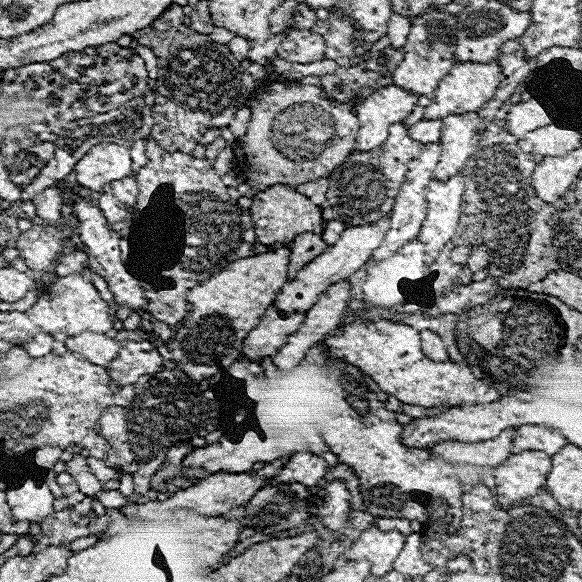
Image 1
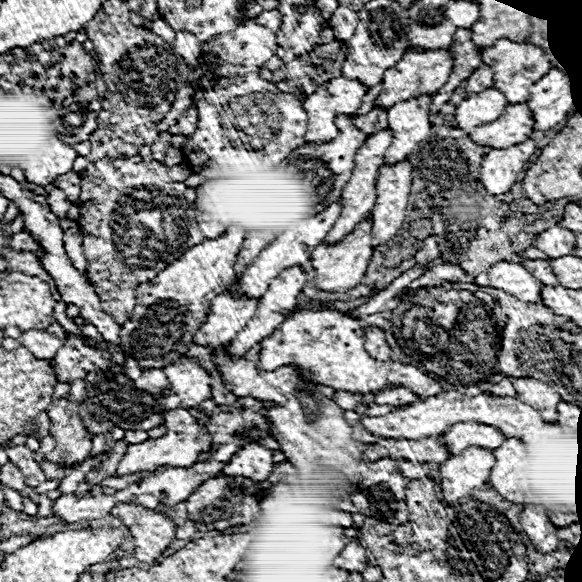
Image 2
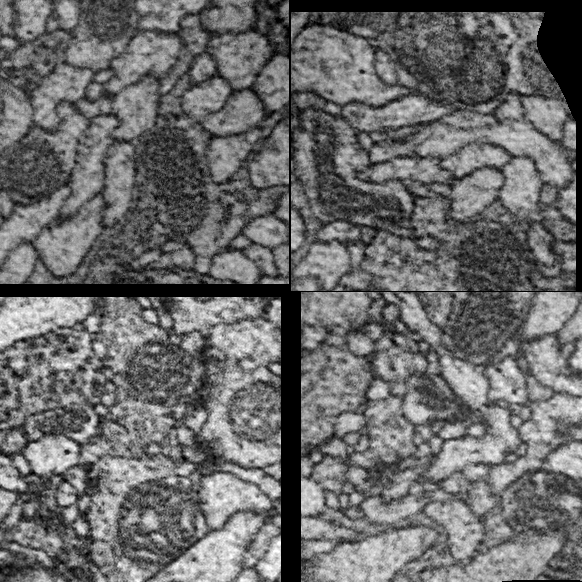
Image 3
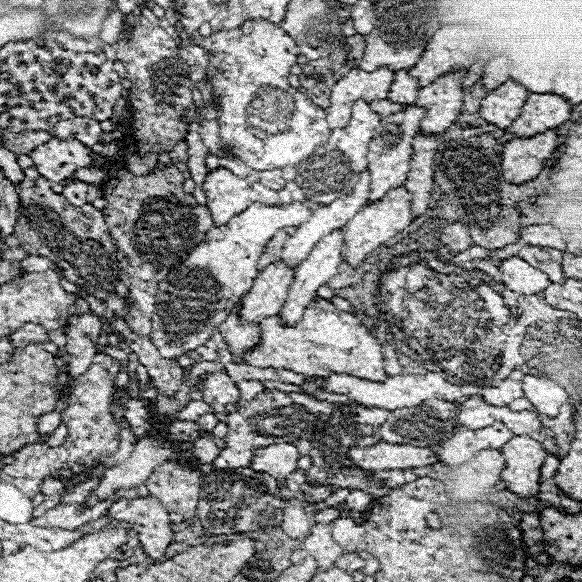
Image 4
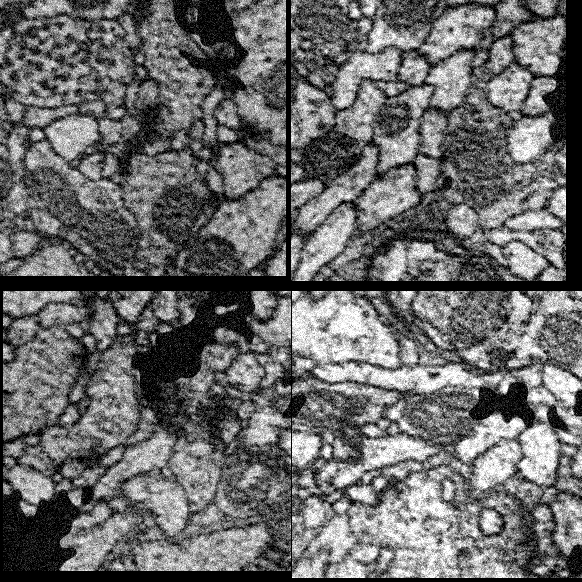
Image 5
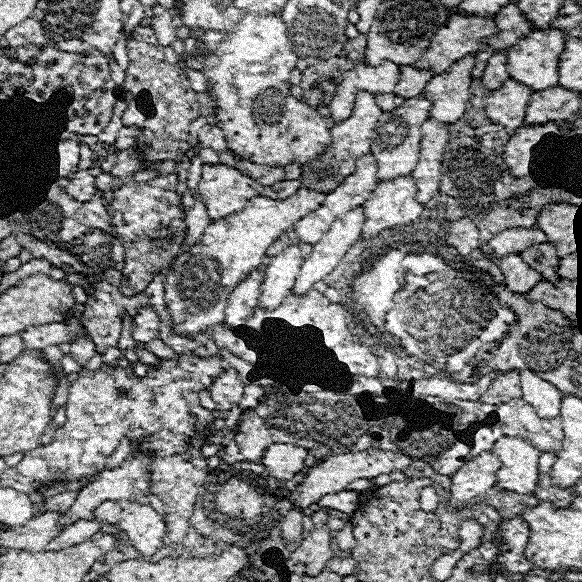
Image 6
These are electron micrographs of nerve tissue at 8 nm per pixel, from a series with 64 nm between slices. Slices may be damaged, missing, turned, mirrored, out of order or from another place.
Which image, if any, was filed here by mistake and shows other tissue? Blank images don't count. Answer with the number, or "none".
none

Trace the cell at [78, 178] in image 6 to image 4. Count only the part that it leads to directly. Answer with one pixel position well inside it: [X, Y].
[76, 192]

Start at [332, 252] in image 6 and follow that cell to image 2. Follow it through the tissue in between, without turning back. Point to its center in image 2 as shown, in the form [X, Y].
[275, 307]

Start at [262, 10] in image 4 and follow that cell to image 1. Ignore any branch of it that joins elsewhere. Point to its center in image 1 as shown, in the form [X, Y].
[235, 4]

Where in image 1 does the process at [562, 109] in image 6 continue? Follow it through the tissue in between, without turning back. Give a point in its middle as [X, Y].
[557, 139]

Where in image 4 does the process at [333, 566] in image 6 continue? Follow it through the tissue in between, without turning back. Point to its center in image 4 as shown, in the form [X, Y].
[348, 563]

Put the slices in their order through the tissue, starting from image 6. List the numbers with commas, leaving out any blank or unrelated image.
6, 5, 4, 3, 2, 1

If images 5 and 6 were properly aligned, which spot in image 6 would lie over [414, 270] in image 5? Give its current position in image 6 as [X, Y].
[411, 287]

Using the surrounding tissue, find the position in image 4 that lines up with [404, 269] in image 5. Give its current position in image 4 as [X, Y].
[401, 286]

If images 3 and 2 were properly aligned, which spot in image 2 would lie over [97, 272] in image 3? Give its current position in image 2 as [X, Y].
[374, 282]

